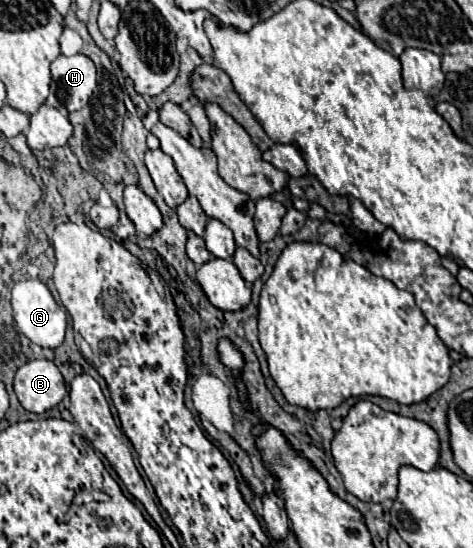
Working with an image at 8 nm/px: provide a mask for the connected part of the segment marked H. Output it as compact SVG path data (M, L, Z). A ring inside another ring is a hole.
M59 55L51 63L51 93L47 105L61 111L77 111L85 107L97 87L95 65L85 55Z

